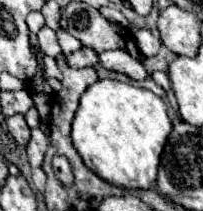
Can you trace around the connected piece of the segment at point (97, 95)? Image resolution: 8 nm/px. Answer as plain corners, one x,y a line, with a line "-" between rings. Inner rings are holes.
99,79
81,97
73,119
73,145
87,169
121,189
151,189
157,183
159,159
171,133
165,103
149,89

